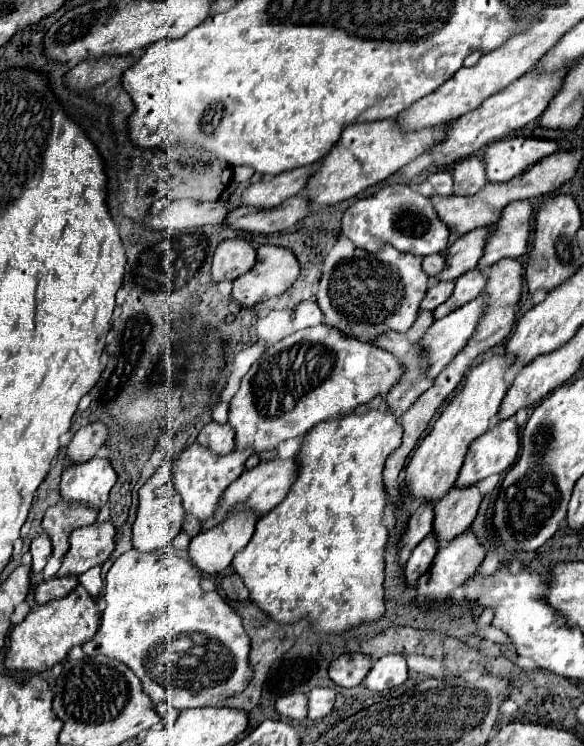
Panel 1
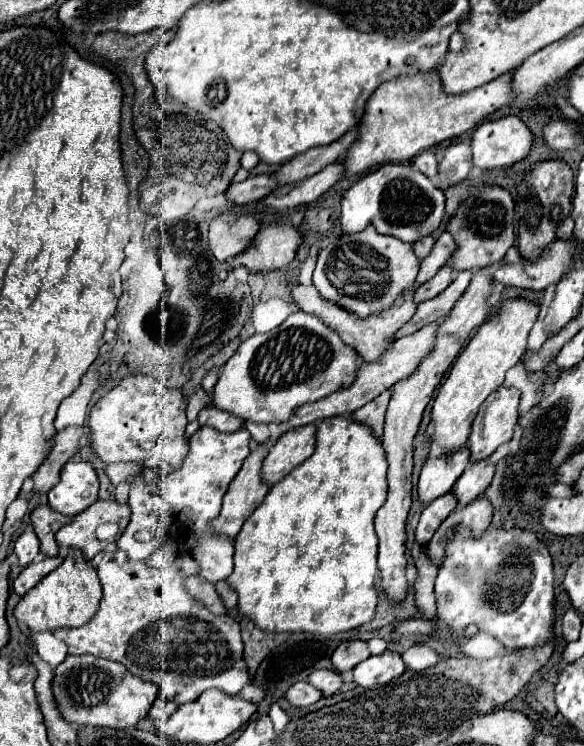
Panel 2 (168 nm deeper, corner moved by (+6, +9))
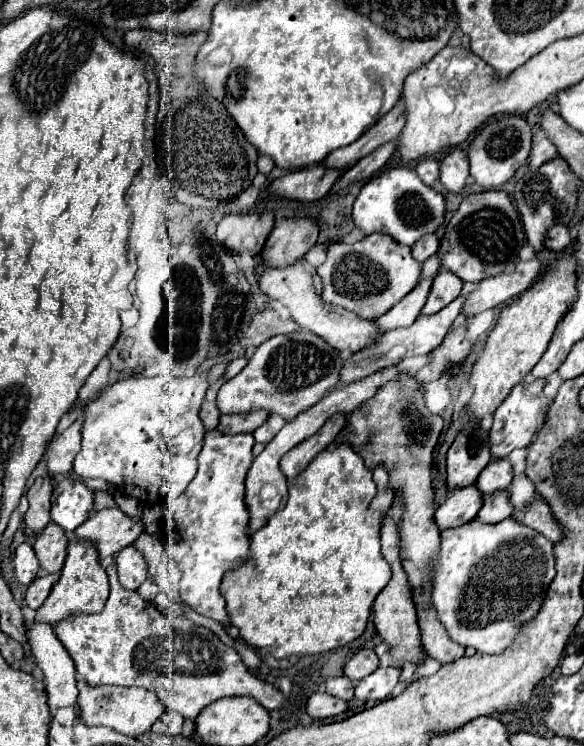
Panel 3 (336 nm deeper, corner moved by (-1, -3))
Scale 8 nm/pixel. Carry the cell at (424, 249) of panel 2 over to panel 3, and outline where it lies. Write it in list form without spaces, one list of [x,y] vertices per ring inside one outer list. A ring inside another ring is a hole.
[[[431,234],[431,236],[423,236],[423,240],[417,240],[413,246],[413,256],[417,262],[425,262],[429,256],[433,256],[439,248],[439,236]]]

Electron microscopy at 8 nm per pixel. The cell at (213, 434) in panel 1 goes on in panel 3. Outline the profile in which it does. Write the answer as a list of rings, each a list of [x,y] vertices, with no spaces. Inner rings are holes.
[[[251,410],[243,414],[223,414],[219,418],[217,430],[223,434],[241,434],[241,432],[253,432],[267,420],[267,410]]]

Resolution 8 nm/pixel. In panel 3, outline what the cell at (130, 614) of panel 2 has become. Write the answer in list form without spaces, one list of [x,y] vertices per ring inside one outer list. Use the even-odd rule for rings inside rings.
[[[117,554],[113,556],[113,564],[107,568],[109,576],[109,598],[101,614],[91,616],[67,616],[55,626],[57,638],[63,642],[67,652],[71,654],[75,666],[77,666],[77,678],[85,680],[91,686],[143,686],[147,690],[153,690],[159,694],[159,700],[167,710],[175,710],[183,718],[195,720],[199,712],[209,706],[211,702],[225,698],[225,696],[253,696],[263,708],[267,710],[283,710],[289,706],[283,692],[277,690],[273,684],[267,684],[253,674],[249,674],[247,666],[243,664],[241,656],[235,652],[235,648],[225,646],[211,630],[193,624],[185,616],[181,616],[181,624],[177,620],[167,620],[167,616],[153,606],[147,600],[141,600],[137,592],[127,592],[117,580]]]

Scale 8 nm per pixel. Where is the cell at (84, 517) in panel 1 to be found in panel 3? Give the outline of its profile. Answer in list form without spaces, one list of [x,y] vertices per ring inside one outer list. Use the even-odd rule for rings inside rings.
[[[49,524],[35,540],[33,548],[41,564],[43,574],[53,574],[61,572],[63,562],[65,562],[65,548],[67,548],[67,536],[65,530],[59,528],[57,524]]]

